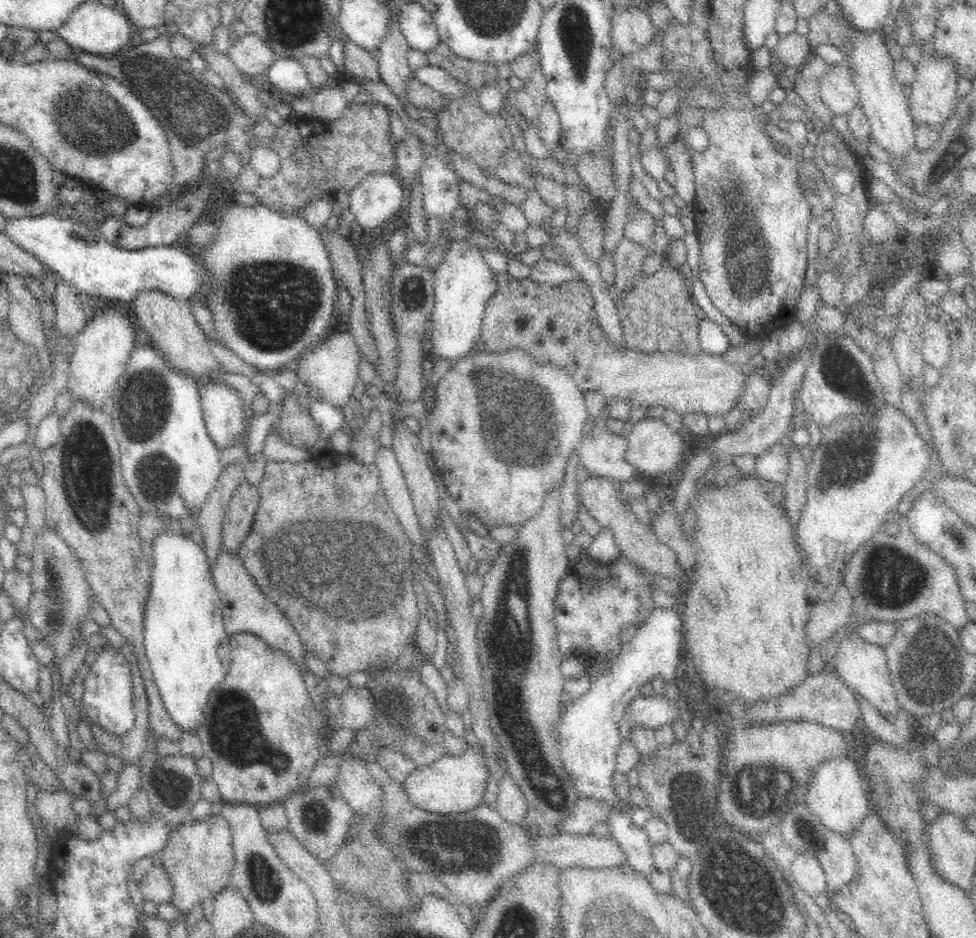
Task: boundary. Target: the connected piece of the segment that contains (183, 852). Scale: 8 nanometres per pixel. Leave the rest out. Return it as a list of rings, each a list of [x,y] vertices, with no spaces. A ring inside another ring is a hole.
[[[216,811],[203,819],[190,819],[180,824],[172,831],[166,848],[161,852],[160,865],[166,870],[172,887],[168,903],[180,913],[186,913],[192,910],[194,904],[213,899],[228,887],[233,858],[231,828]]]

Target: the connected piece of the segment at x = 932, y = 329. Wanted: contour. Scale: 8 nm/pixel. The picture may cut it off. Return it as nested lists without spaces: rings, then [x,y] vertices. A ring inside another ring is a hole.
[[[931,317],[922,333],[923,362],[940,370],[946,366],[950,354],[949,334],[939,318]]]

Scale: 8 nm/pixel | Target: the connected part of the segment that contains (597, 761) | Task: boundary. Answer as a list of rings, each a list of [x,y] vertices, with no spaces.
[[[675,608],[651,610],[631,641],[620,648],[607,671],[602,676],[591,679],[590,688],[585,694],[570,704],[561,703],[557,719],[551,726],[562,770],[572,788],[579,798],[592,798],[609,808],[606,823],[611,835],[628,855],[630,866],[646,874],[648,878],[654,867],[650,840],[643,828],[633,824],[631,813],[622,807],[622,800],[614,785],[618,754],[625,740],[620,733],[620,722],[626,708],[638,696],[640,687],[645,682],[659,674],[664,676],[665,682],[674,683],[674,670],[678,664],[683,633],[680,611]]]

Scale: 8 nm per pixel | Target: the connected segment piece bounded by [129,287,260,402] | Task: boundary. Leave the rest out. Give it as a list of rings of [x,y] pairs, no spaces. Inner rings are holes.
[[[146,287],[133,296],[129,310],[137,324],[143,325],[148,330],[149,343],[160,351],[172,369],[188,373],[196,379],[224,379],[228,384],[234,385],[236,389],[242,390],[242,396],[246,402],[255,400],[256,396],[260,394],[258,383],[252,384],[252,380],[248,380],[245,375],[225,371],[224,367],[214,359],[206,344],[206,334],[196,323],[186,299],[164,293],[160,289]]]

